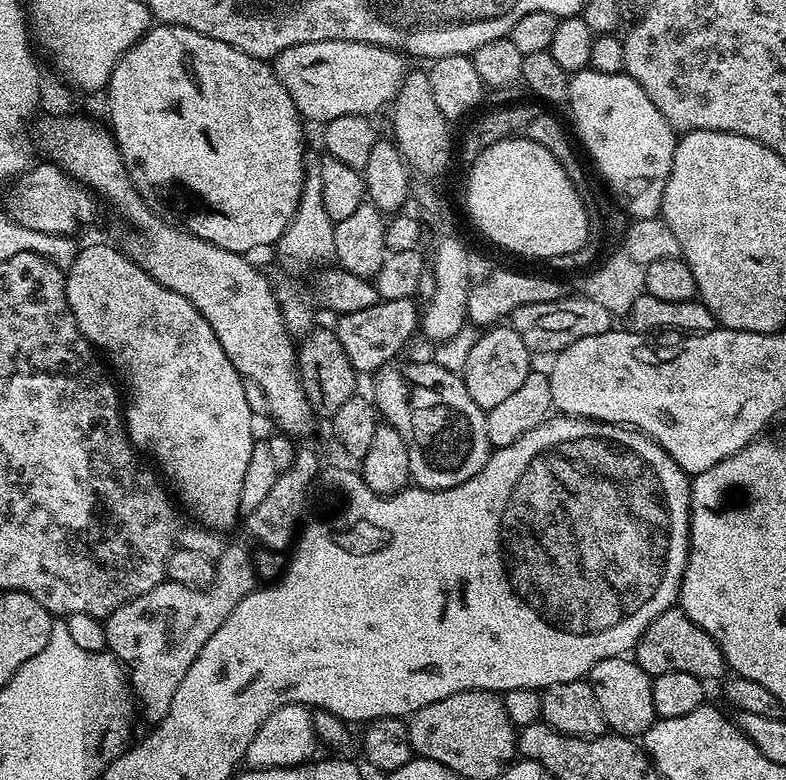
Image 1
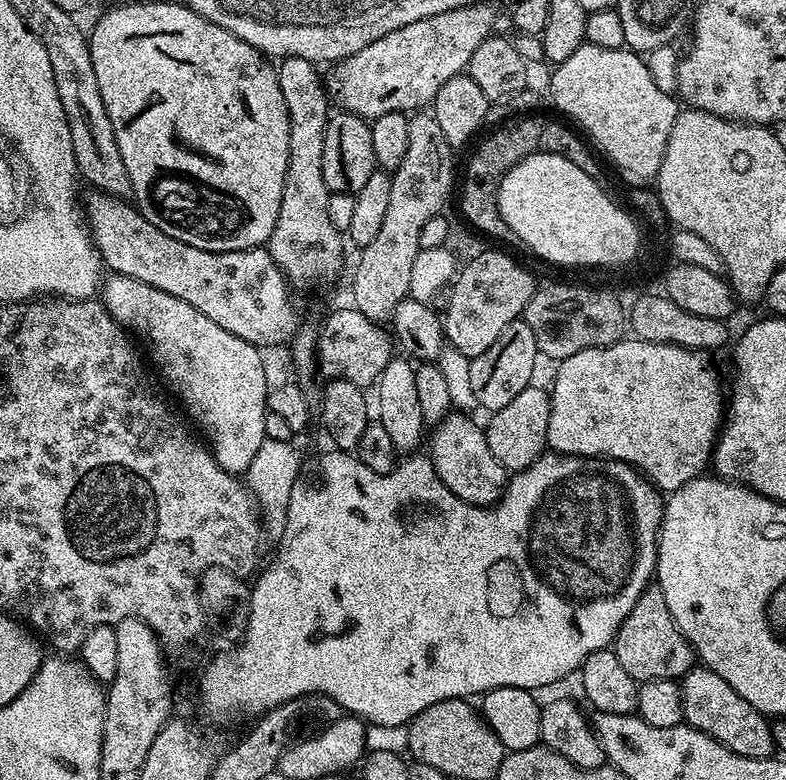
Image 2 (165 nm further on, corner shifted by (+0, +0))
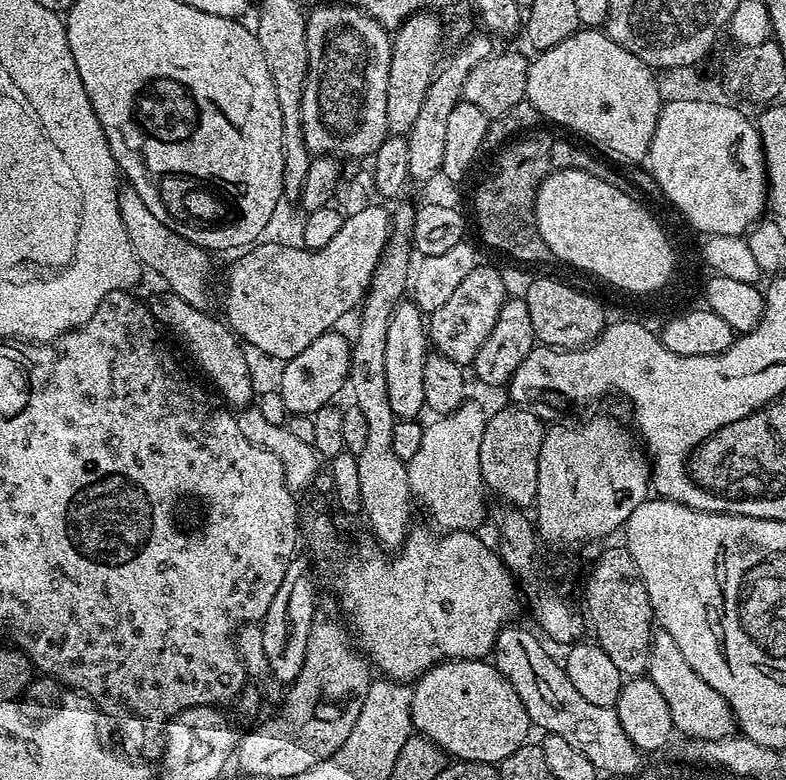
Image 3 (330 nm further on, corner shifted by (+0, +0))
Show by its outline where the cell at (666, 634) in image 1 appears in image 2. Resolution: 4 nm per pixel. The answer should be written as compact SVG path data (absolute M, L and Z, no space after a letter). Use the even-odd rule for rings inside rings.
M659 586L645 588L638 602L634 602L634 610L626 614L622 626L616 632L614 651L618 662L622 662L622 667L626 669L626 674L630 674L637 682L679 681L698 660L687 638L678 630Z

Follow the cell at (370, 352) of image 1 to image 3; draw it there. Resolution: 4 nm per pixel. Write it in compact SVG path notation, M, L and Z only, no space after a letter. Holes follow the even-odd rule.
M333 330L314 338L302 354L290 358L280 372L278 391L282 402L286 402L286 410L293 416L309 416L320 407L331 405L340 391L345 391L348 382L348 367L352 350L349 337L339 336L339 331Z

